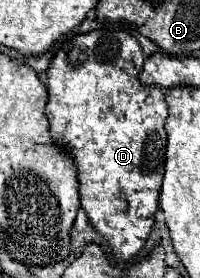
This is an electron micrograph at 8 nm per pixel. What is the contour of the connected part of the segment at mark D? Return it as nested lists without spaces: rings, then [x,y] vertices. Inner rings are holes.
[[[101,28],[65,40],[47,70],[49,102],[45,114],[51,124],[53,144],[73,158],[77,166],[81,208],[91,226],[109,242],[117,262],[127,262],[143,250],[155,222],[157,198],[163,182],[167,150],[167,134],[163,126],[167,118],[167,102],[163,90],[157,86],[141,86],[139,74],[143,64],[145,56],[141,44],[131,34]]]

